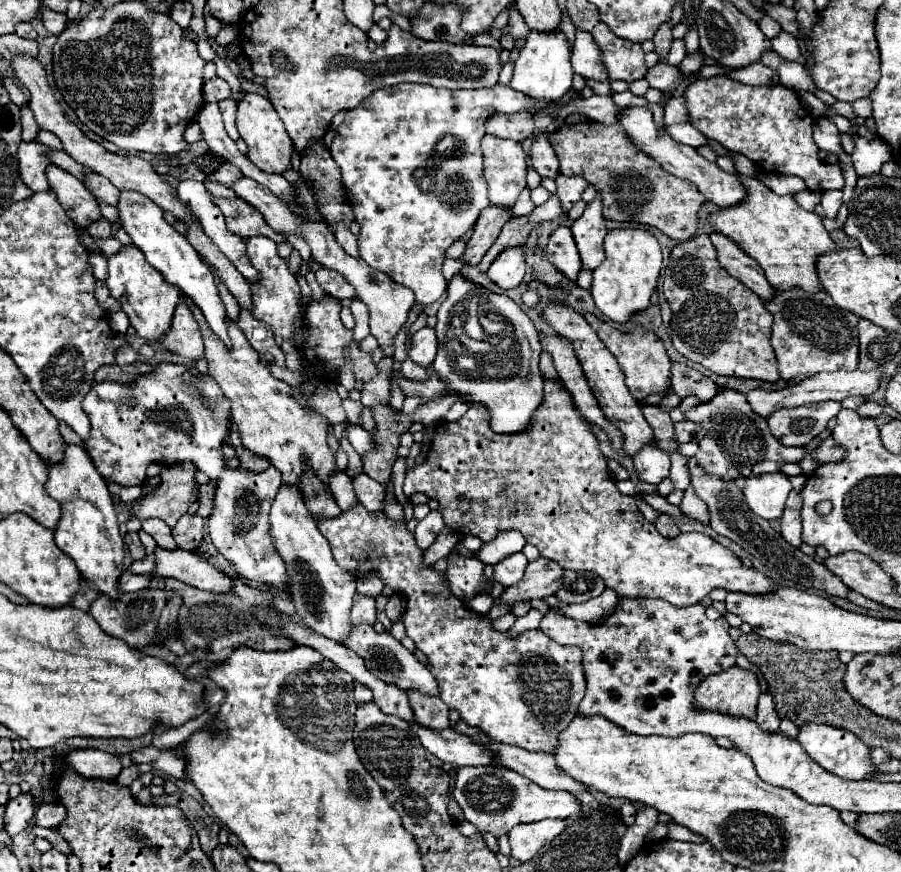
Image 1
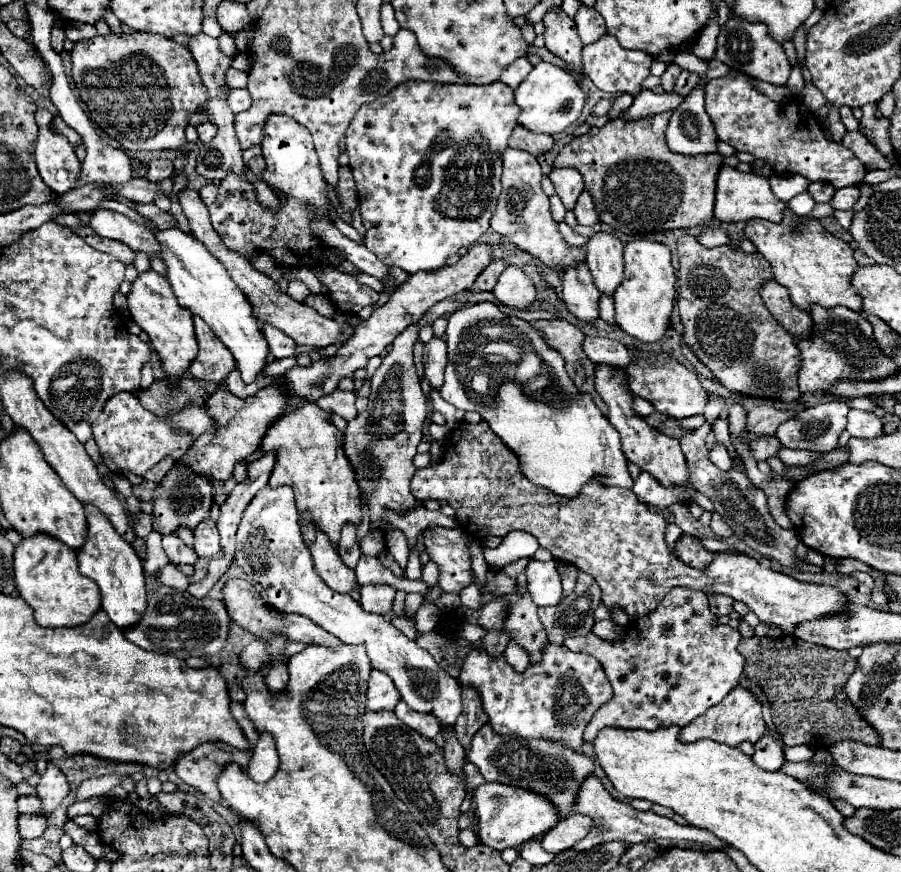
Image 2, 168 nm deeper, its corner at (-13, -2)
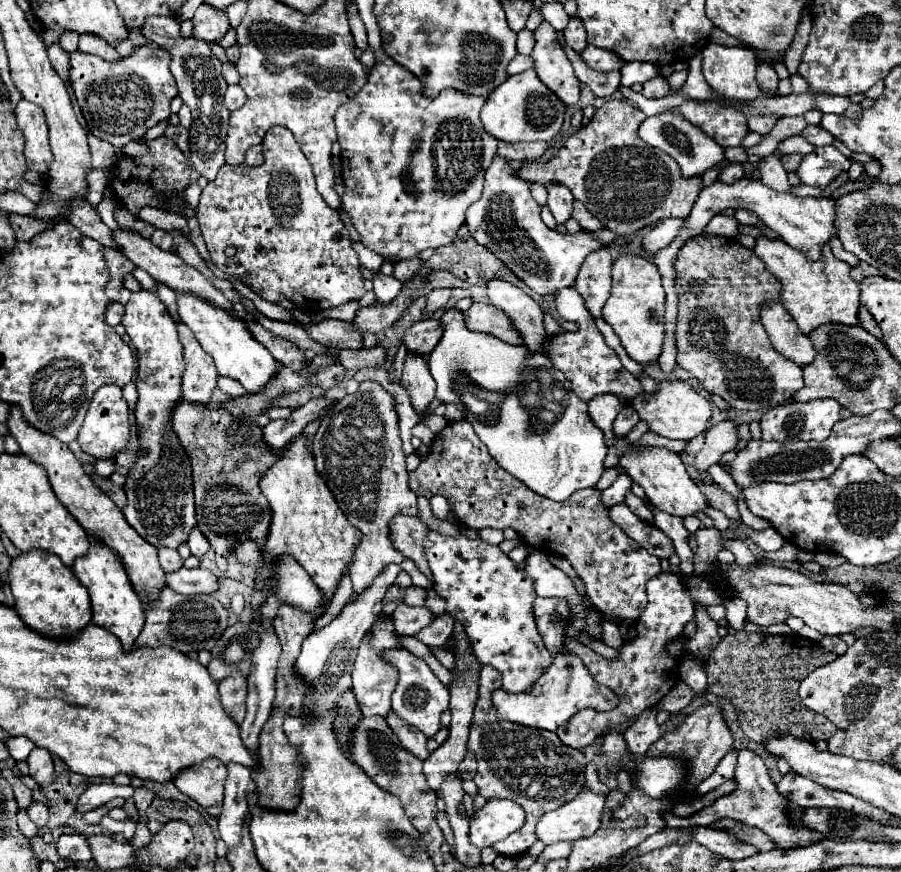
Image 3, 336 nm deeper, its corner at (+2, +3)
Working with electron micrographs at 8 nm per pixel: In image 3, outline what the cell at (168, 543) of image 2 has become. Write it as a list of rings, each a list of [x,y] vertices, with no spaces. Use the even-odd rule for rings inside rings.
[[[159,549],[159,563],[165,573],[173,573],[183,567],[183,559],[175,549]]]

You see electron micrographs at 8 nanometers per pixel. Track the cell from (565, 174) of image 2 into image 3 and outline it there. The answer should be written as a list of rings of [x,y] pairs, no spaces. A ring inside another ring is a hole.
[[[551,183],[547,185],[549,191],[549,209],[555,217],[555,221],[559,225],[563,225],[567,219],[571,219],[573,213],[573,195],[567,187],[559,185],[559,183]]]

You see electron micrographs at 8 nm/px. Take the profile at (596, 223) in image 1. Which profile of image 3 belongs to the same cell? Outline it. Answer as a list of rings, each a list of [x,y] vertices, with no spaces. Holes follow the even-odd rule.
[[[599,249],[583,261],[575,289],[583,295],[585,307],[593,317],[601,317],[601,309],[611,295],[611,253],[609,249]]]

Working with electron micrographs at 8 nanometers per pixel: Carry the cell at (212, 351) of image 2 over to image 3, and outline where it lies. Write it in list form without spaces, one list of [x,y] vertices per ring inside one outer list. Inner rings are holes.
[[[179,323],[177,329],[179,329],[179,341],[183,345],[183,357],[185,357],[183,401],[207,405],[213,395],[219,373],[215,369],[213,359],[197,343],[193,331],[185,323]]]

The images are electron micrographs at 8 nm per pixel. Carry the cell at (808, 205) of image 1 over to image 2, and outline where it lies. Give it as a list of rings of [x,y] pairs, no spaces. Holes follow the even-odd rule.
[[[802,192],[800,196],[792,198],[792,200],[788,202],[788,206],[792,208],[792,212],[796,212],[796,214],[800,214],[800,216],[806,216],[806,214],[810,214],[810,212],[814,210],[816,202],[814,202],[814,198],[812,198],[808,192]]]

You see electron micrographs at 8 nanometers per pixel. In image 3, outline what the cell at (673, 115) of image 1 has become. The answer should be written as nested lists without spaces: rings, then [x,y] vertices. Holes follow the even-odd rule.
[[[661,113],[661,115],[653,115],[647,117],[641,127],[639,127],[639,137],[649,143],[651,147],[657,147],[661,151],[665,151],[667,155],[671,155],[679,167],[681,167],[681,175],[685,175],[685,179],[689,177],[699,177],[705,171],[717,167],[723,163],[725,155],[723,155],[723,147],[719,143],[715,143],[713,139],[709,139],[709,135],[705,135],[701,129],[697,129],[695,125],[687,123],[681,115],[677,113]]]

